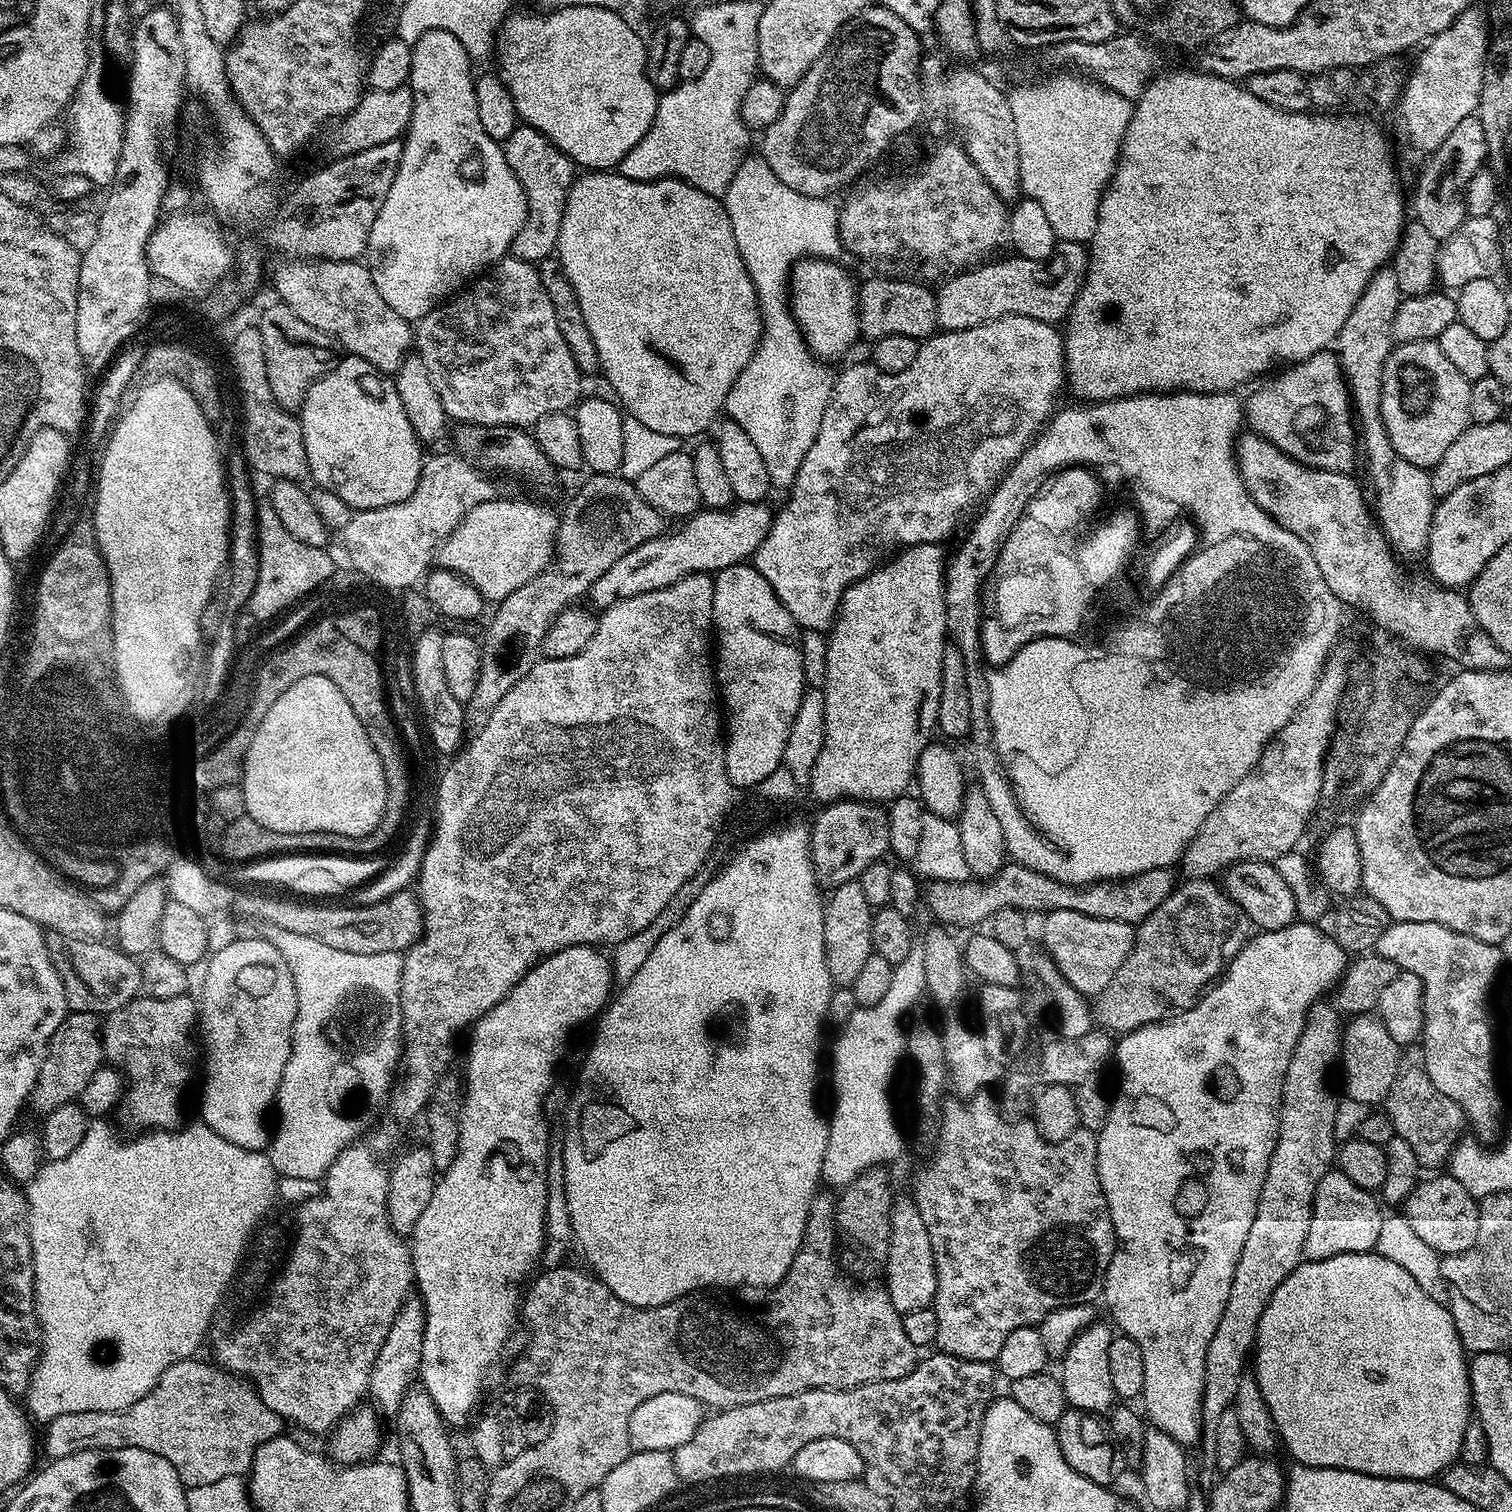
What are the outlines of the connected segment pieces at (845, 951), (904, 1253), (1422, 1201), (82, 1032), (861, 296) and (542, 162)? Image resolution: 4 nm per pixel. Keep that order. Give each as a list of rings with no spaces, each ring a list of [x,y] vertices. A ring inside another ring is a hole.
[[[859,880],[835,885],[832,897],[827,897],[824,906],[824,961],[830,970],[833,985],[850,986],[862,971],[866,958],[874,955],[870,926],[873,908],[866,902],[866,894]]]
[[[897,1199],[892,1206],[891,1227],[888,1229],[888,1261],[884,1264],[883,1287],[888,1293],[894,1310],[901,1314],[910,1310],[927,1308],[936,1296],[936,1267],[934,1266],[930,1236],[926,1234],[926,1222],[918,1214],[915,1199]]]
[[[1451,1174],[1436,1176],[1433,1180],[1421,1179],[1402,1205],[1404,1216],[1408,1219],[1407,1231],[1418,1234],[1426,1246],[1439,1252],[1441,1257],[1465,1252],[1476,1244],[1480,1205],[1477,1197],[1455,1180]]]
[[[69,1011],[48,1043],[48,1056],[42,1062],[30,1097],[31,1107],[44,1108],[43,1111],[49,1113],[58,1110],[58,1106],[79,1101],[82,1090],[86,1090],[86,1082],[94,1078],[104,1063],[102,1024],[97,1013]]]
[[[868,280],[864,285],[861,283],[858,288],[858,315],[860,317],[860,331],[865,337],[869,336],[869,341],[875,342],[890,334],[906,334],[910,338],[923,341],[925,338],[933,335],[938,328],[936,322],[936,292],[933,289],[928,289],[924,284],[911,284],[908,280]]]
[[[521,123],[510,134],[510,138],[502,141],[504,157],[514,170],[522,190],[526,194],[526,222],[522,222],[522,230],[514,238],[510,249],[511,255],[516,256],[519,260],[531,260],[539,262],[549,259],[555,253],[558,234],[562,230],[562,214],[566,206],[568,191],[572,188],[572,182],[578,175],[577,165],[572,163],[569,156],[550,138],[546,138],[536,128]]]

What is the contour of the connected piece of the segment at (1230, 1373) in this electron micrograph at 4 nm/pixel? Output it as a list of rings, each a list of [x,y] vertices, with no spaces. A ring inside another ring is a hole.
[[[1317,1002],[1308,1011],[1304,1029],[1290,1058],[1280,1099],[1280,1133],[1262,1182],[1258,1210],[1250,1234],[1246,1234],[1246,1246],[1242,1246],[1234,1282],[1230,1282],[1226,1310],[1222,1310],[1218,1330],[1214,1330],[1210,1346],[1206,1346],[1200,1407],[1202,1439],[1198,1444],[1200,1460],[1204,1464],[1211,1465],[1214,1460],[1214,1429],[1218,1427],[1218,1418],[1236,1403],[1238,1382],[1246,1370],[1244,1362],[1247,1358],[1249,1361],[1253,1351],[1262,1310],[1266,1310],[1274,1290],[1278,1290],[1280,1283],[1302,1263],[1318,1182],[1322,1182],[1338,1156],[1338,1141],[1334,1134],[1338,1095],[1332,1089],[1332,1071],[1335,1068],[1337,1071],[1342,1060],[1344,1024],[1341,1013],[1331,1003],[1324,1003]]]

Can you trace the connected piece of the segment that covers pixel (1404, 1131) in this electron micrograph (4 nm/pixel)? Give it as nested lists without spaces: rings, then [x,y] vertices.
[[[1412,1046],[1401,1055],[1400,1073],[1396,1075],[1390,1094],[1384,1099],[1383,1111],[1392,1123],[1392,1131],[1397,1136],[1406,1138],[1414,1149],[1414,1158],[1418,1158],[1421,1169],[1436,1168],[1449,1163],[1449,1157],[1461,1139],[1460,1127],[1465,1127],[1464,1111],[1446,1094],[1442,1094],[1430,1082],[1430,1074],[1424,1069],[1424,1050]]]

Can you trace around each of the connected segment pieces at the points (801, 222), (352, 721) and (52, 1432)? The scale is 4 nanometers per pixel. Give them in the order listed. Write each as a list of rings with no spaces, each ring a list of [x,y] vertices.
[[[749,155],[738,166],[730,186],[724,192],[722,203],[726,214],[730,214],[730,226],[734,226],[734,242],[738,242],[738,254],[742,254],[742,262],[750,274],[750,282],[754,282],[756,301],[760,304],[762,331],[760,345],[750,358],[746,370],[738,374],[734,386],[724,403],[727,419],[738,422],[746,434],[750,434],[750,442],[758,446],[758,454],[762,454],[762,462],[766,462],[768,477],[777,489],[787,489],[798,474],[798,466],[802,466],[802,458],[806,458],[806,450],[814,446],[814,438],[818,438],[818,426],[822,426],[822,414],[826,414],[826,402],[830,398],[834,372],[823,359],[817,358],[804,338],[800,325],[790,307],[790,277],[793,268],[801,261],[811,258],[813,261],[836,260],[842,252],[840,243],[840,226],[838,223],[837,205],[832,205],[823,196],[807,196],[798,194],[798,190],[790,190],[774,170],[759,155]]]
[[[325,676],[298,678],[298,682],[266,710],[266,718],[262,718],[254,742],[250,742],[250,750],[246,750],[243,788],[243,811],[261,818],[270,830],[297,838],[318,832],[371,836],[385,819],[384,808],[386,812],[390,804],[382,762],[378,762],[378,754],[374,754],[366,730],[362,722],[358,722],[358,714],[354,714],[342,690]]]
[[[200,1358],[174,1362],[174,1366],[170,1366],[170,1370],[166,1370],[158,1378],[154,1390],[147,1392],[142,1399],[134,1402],[134,1406],[130,1406],[125,1412],[71,1412],[70,1414],[58,1414],[58,1418],[47,1421],[46,1428],[48,1428],[48,1433],[45,1434],[44,1440],[42,1436],[43,1451],[45,1448],[50,1454],[49,1457],[55,1458],[57,1456],[81,1452],[82,1450],[94,1450],[95,1448],[137,1448],[138,1450],[150,1450],[150,1454],[159,1454],[162,1458],[166,1458],[166,1462],[170,1462],[170,1466],[174,1466],[174,1470],[178,1470],[178,1478],[183,1482],[185,1489],[210,1486],[210,1482],[218,1482],[218,1478],[226,1478],[227,1476],[243,1477],[245,1474],[251,1473],[252,1459],[256,1451],[266,1442],[273,1440],[275,1436],[281,1435],[285,1431],[286,1421],[278,1414],[274,1414],[274,1410],[270,1410],[264,1405],[262,1398],[256,1393],[255,1387],[251,1383],[245,1382],[241,1377],[219,1366],[209,1364],[203,1364]]]

